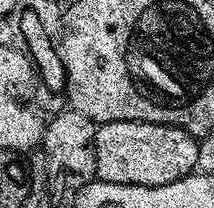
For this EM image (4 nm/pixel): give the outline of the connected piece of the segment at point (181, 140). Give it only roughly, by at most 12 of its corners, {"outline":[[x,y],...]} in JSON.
{"outline":[[137,121],[95,128],[102,182],[156,187],[197,168],[196,136]]}

